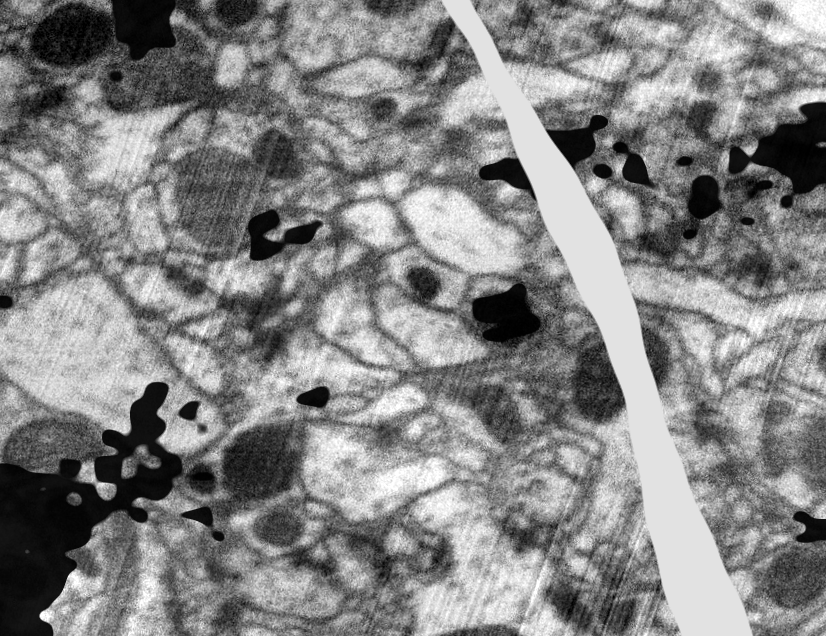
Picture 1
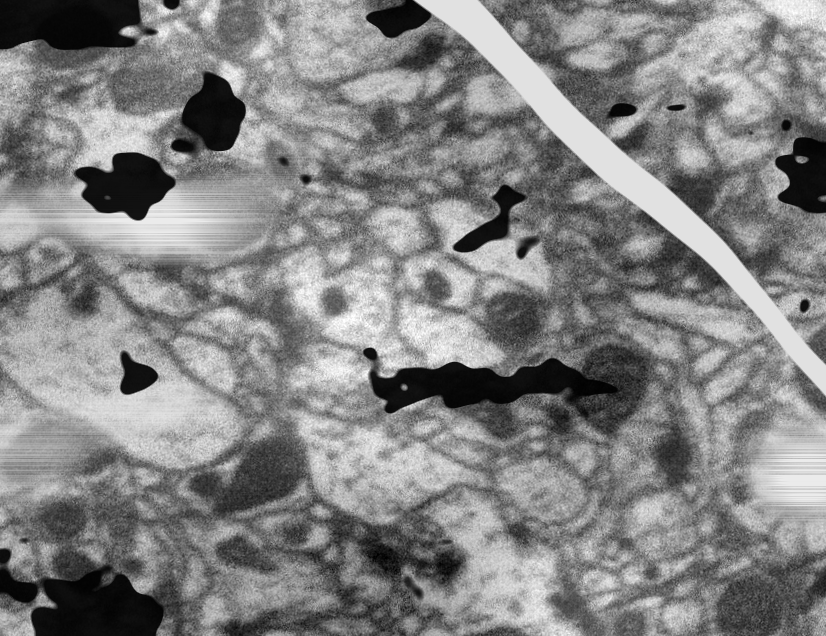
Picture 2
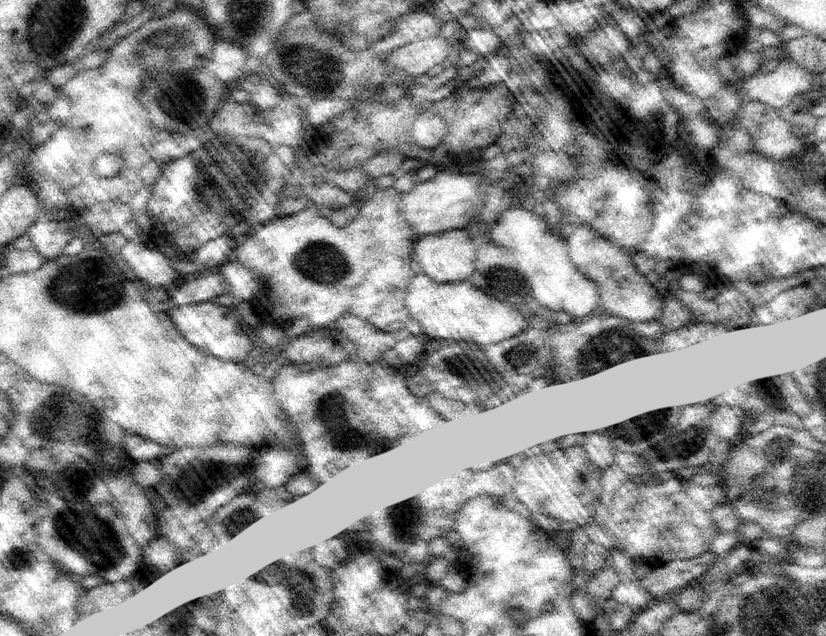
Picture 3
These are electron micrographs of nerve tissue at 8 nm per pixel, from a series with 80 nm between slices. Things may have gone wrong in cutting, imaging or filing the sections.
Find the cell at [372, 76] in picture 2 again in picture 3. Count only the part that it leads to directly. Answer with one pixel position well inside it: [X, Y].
[416, 59]

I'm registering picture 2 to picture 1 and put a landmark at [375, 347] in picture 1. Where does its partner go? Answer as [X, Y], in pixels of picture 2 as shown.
[387, 349]

